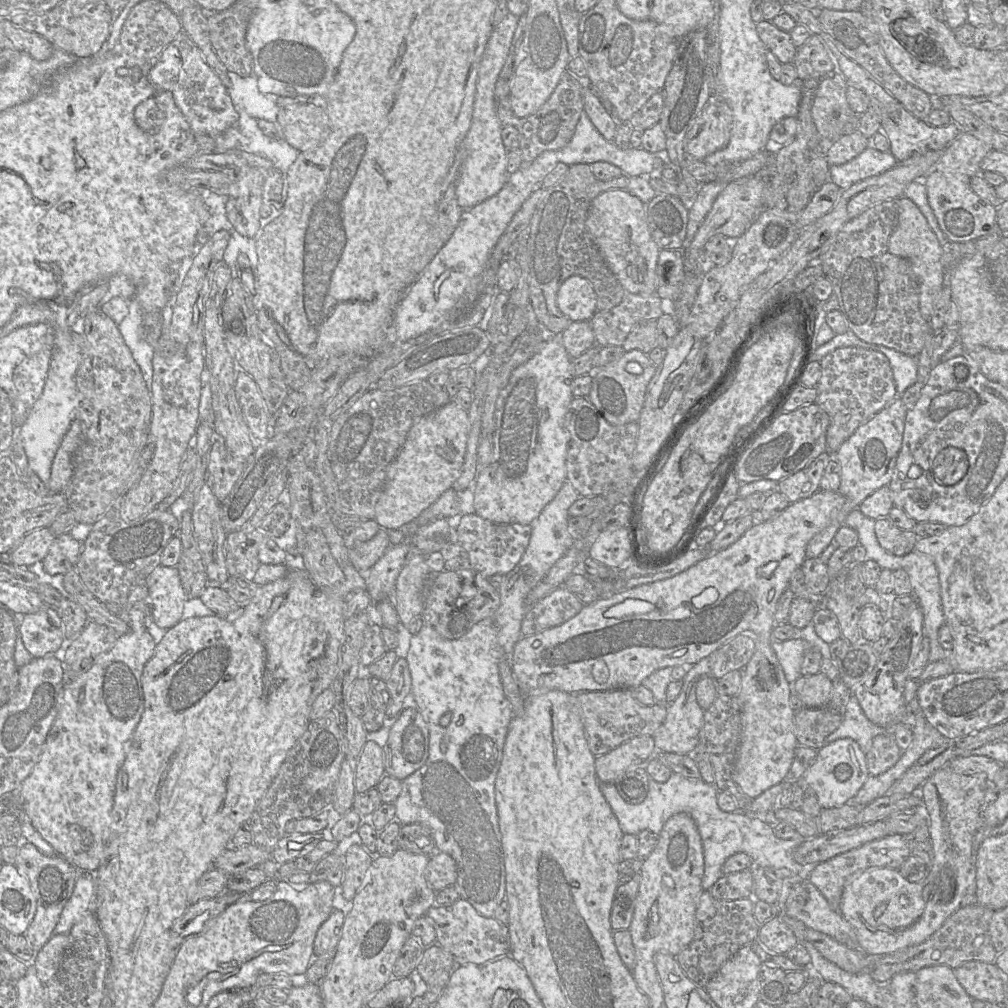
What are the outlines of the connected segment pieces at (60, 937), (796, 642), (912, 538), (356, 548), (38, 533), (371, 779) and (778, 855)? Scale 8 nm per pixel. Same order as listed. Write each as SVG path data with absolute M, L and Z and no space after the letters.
M68 933L53 935L34 959L34 969L40 981L46 984L59 970L69 945Z
M792 639L773 642L772 648L784 672L786 680L791 683L802 676L801 665L805 652L810 648L805 639Z
M888 517L875 520L875 534L882 548L896 556L915 550L919 537L913 532L896 527Z
M381 528L374 537L372 537L367 541L355 540L352 545L347 545L347 541L345 541L345 543L348 548L349 559L352 565L359 572L369 571L369 569L374 566L374 564L381 558L381 556L391 546L387 530L383 530Z
M49 527L36 529L10 551L9 561L15 566L29 566L42 561L55 538Z
M367 741L357 762L355 774L356 793L365 792L376 787L385 775L383 747L374 741Z
M672 773L666 782L661 783L650 778L648 795L643 802L637 804L624 800L613 783L600 782L600 790L617 818L623 834L637 835L643 830L649 830L659 835L670 817L681 812L688 814L694 820L702 840L704 854L702 887L705 891L721 878L722 867L727 858L737 853L748 854L753 859L754 865L770 869L782 879L794 875L808 877L816 865L801 865L793 859L793 851L805 838L800 836L780 839L775 836L772 825L763 821L762 817L750 818L744 813L721 811L717 804L719 791L701 778L687 778L676 773Z

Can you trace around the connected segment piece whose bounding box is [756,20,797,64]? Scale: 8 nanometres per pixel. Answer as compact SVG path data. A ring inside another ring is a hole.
M767 20L757 22L756 30L762 42L781 64L793 62L797 47L793 44L789 32L780 30Z

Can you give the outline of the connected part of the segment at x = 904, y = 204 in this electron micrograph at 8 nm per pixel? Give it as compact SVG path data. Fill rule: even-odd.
M902 196L895 201L898 210L898 223L889 238L888 250L891 254L910 263L919 285L920 313L929 322L936 297L943 286L948 285L948 274L941 263L942 246L919 208L910 199Z

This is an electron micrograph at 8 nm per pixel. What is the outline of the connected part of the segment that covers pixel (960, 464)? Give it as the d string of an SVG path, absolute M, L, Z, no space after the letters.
M948 446L942 449L932 463L935 480L942 485L958 483L968 472L968 458L963 449Z

